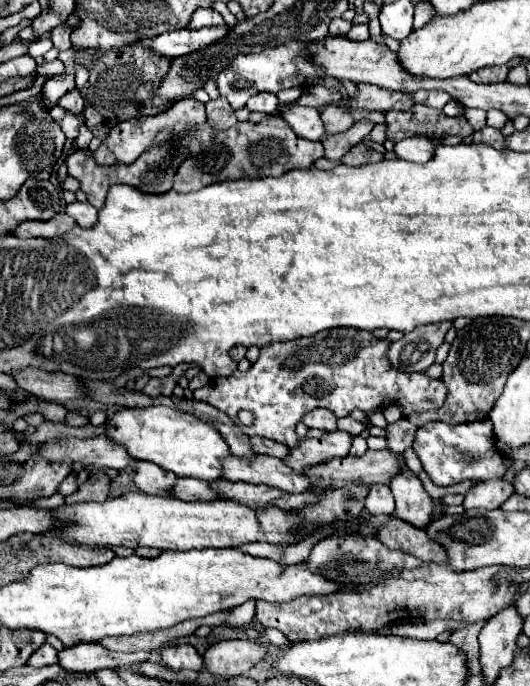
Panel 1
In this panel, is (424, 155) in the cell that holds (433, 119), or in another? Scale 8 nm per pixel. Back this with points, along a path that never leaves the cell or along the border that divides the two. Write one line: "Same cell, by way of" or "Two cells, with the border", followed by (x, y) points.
Two cells, with the border (397, 143), (400, 142), (400, 140), (403, 140), (404, 138), (409, 138), (412, 136), (421, 136), (433, 139)

